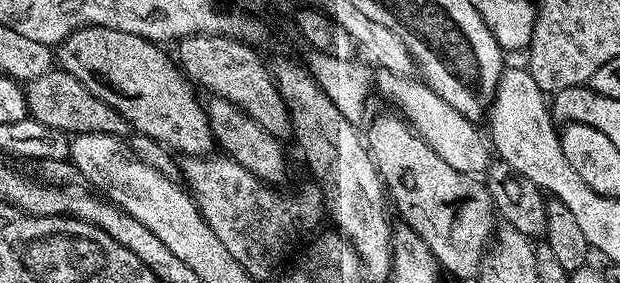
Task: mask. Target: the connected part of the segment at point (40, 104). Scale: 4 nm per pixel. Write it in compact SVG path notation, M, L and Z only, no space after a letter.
M59 69L47 71L42 77L27 80L22 90L29 116L42 125L49 126L50 129L63 132L68 137L82 133L106 133L117 137L129 134L130 128L126 117L110 109L106 101L98 101L98 97L94 97L94 93L90 93L90 89L86 89L86 85L78 81L78 77L70 77L70 73Z

